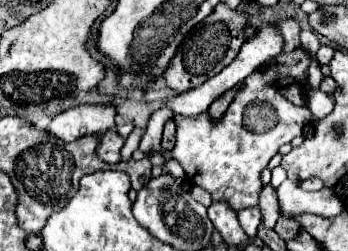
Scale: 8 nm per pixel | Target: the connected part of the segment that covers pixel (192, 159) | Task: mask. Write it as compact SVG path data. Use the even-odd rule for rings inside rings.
M292 18L280 22L278 28L284 36L280 56L268 60L242 82L242 88L236 92L222 120L210 120L208 112L204 112L204 116L198 116L196 120L174 116L174 158L182 164L192 182L210 192L212 200L226 200L234 210L258 206L258 196L262 190L260 172L268 166L270 158L278 152L282 144L288 144L296 136L300 136L304 126L316 124L316 118L308 108L294 106L280 92L280 88L287 84L302 81L304 73L305 81L308 77L311 57L300 46L302 28Z

